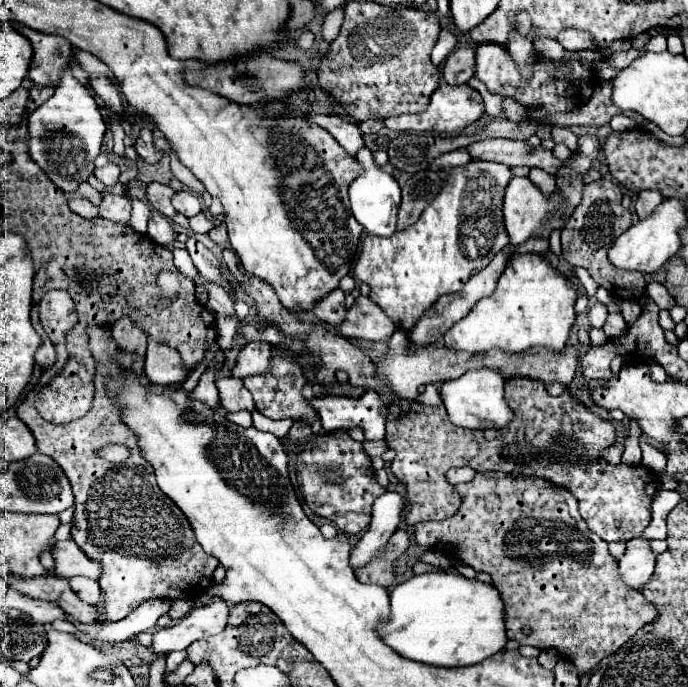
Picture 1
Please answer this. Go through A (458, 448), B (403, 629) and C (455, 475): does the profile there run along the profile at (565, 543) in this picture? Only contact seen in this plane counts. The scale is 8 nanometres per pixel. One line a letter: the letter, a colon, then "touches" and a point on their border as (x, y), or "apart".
A: touches (555, 484)
B: touches (504, 609)
C: touches (467, 481)

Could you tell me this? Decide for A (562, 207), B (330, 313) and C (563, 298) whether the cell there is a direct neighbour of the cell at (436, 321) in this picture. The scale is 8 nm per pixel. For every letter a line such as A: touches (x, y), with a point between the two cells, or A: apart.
A: touches (527, 239)
B: apart
C: touches (494, 288)

